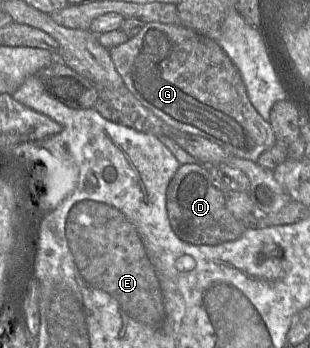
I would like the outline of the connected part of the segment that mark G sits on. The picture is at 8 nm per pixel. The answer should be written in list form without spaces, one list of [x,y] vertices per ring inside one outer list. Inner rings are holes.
[[[147,22],[146,25],[127,42],[117,45],[109,49],[110,57],[113,64],[121,76],[125,87],[154,115],[160,118],[169,126],[186,133],[202,136],[209,139],[215,144],[222,147],[230,155],[247,159],[250,161],[257,161],[258,157],[266,150],[271,148],[276,143],[276,137],[269,121],[263,119],[258,111],[252,106],[245,85],[239,74],[237,68],[229,59],[227,54],[218,45],[218,43],[194,30],[183,25],[171,25],[160,22]]]

